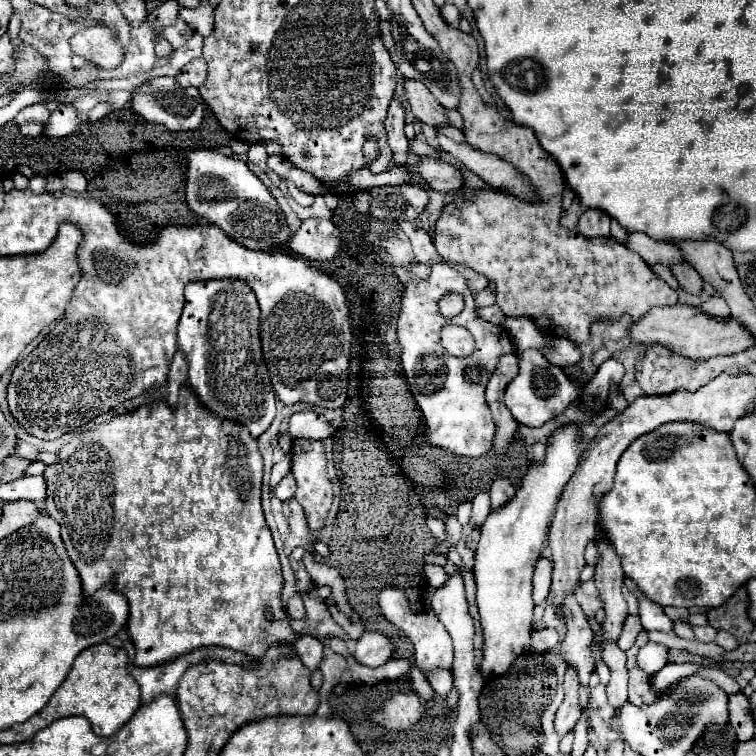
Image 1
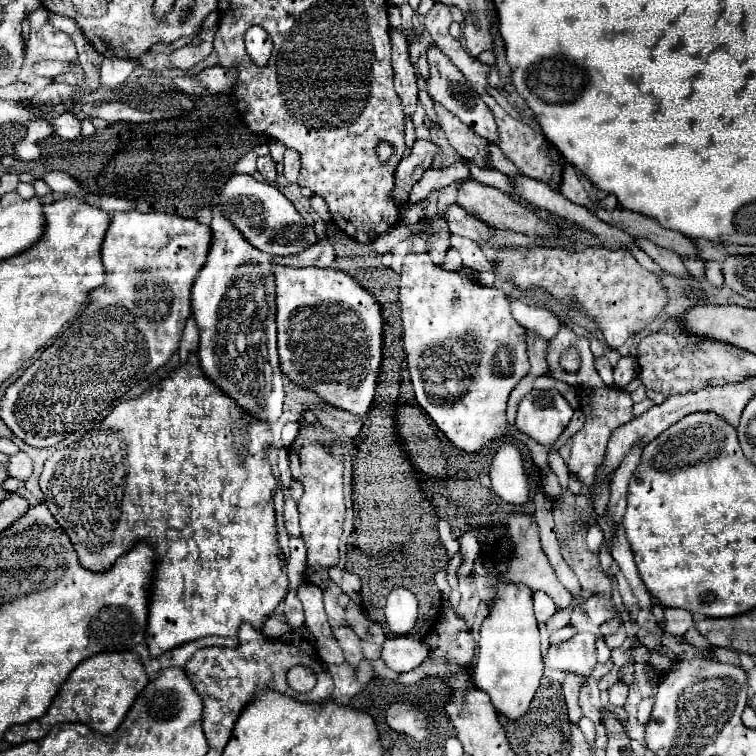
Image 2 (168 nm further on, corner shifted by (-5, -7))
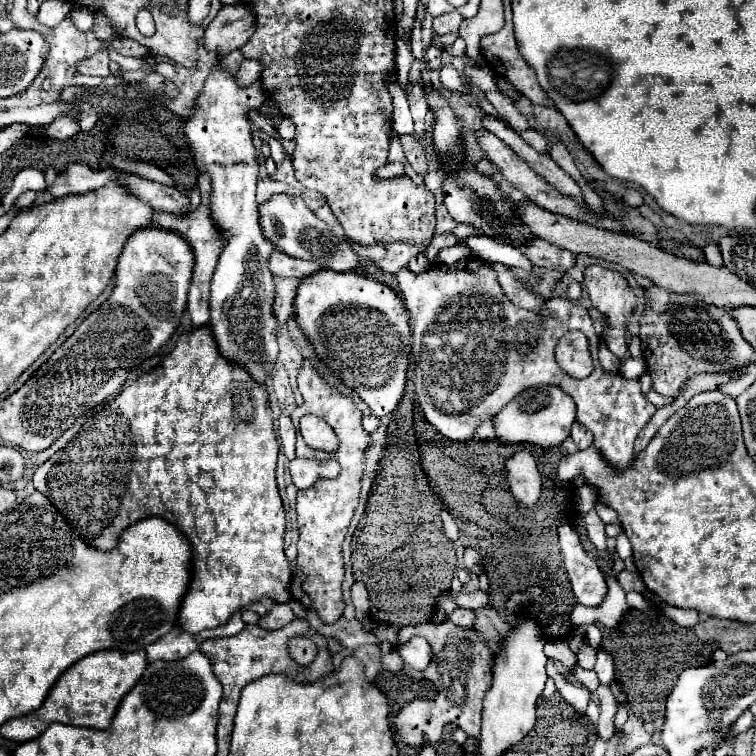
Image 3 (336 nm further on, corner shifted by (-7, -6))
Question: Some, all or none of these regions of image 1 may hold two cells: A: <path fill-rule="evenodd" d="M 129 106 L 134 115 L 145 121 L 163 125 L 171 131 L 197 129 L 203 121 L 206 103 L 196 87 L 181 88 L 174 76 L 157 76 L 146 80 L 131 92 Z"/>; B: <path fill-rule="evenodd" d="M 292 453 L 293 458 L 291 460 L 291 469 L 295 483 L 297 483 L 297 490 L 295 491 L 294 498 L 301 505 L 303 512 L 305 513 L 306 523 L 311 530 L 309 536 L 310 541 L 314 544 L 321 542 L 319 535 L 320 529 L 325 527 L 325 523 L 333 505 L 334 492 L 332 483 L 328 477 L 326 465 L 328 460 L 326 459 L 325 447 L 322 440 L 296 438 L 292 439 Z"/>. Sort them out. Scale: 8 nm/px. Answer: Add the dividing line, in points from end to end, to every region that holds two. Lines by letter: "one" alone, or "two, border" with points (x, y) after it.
A: one
B: one

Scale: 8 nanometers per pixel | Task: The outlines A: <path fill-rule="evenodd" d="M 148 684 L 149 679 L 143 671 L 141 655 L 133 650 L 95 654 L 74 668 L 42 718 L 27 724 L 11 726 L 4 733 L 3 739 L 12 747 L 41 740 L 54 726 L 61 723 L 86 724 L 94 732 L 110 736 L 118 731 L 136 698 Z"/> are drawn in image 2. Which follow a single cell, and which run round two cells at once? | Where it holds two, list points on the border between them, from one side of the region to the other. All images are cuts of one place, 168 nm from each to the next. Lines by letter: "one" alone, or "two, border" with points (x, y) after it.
A: one

